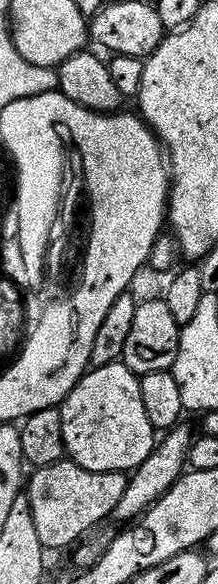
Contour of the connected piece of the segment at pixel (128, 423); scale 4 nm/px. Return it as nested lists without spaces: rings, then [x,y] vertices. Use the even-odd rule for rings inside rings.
[[[121,363],[88,368],[67,392],[58,410],[66,456],[89,471],[134,471],[155,447],[157,431],[149,423],[149,415],[145,415],[145,407],[141,404],[139,377]]]

